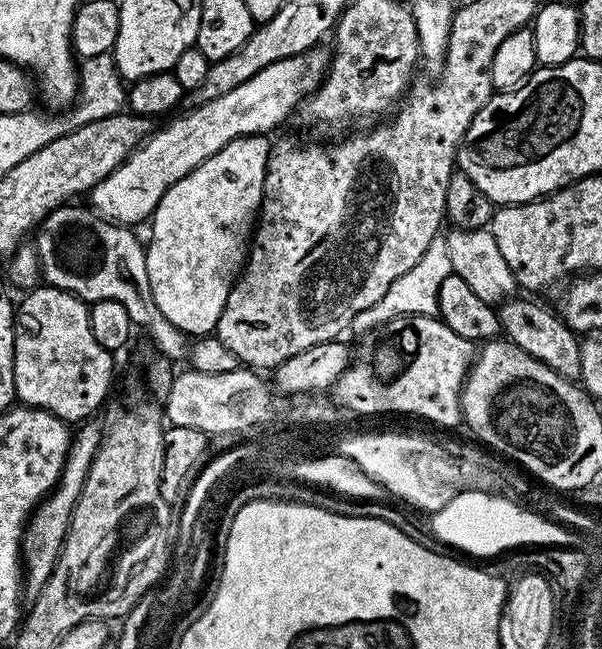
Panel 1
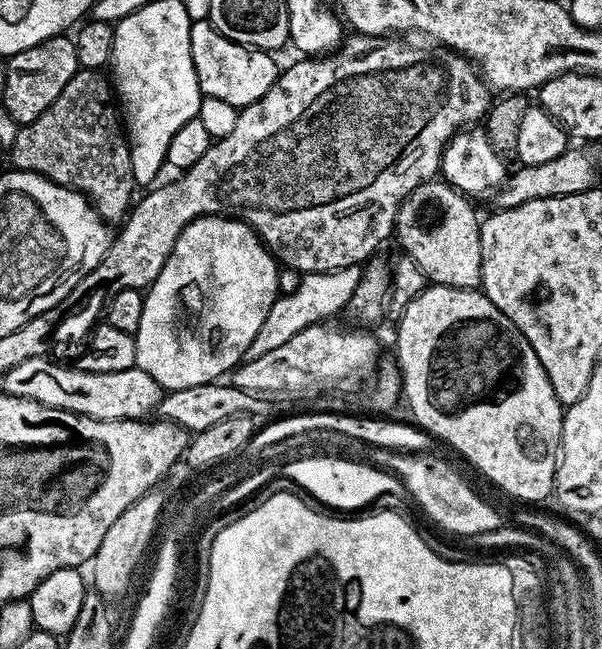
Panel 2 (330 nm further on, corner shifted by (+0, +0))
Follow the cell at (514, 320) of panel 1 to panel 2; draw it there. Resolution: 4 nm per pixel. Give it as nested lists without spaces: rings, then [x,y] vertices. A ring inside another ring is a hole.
[[[433,178],[424,184],[419,184],[400,204],[396,215],[394,240],[404,247],[403,255],[410,257],[432,284],[445,284],[451,288],[473,290],[480,288],[480,275],[482,274],[481,217],[476,216],[472,204],[473,201],[463,192],[457,192],[451,184],[440,178]]]

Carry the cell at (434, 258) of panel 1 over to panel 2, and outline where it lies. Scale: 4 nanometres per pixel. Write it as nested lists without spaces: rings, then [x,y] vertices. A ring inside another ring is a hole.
[[[352,267],[343,268],[334,272],[309,272],[305,273],[299,282],[299,286],[290,293],[285,293],[271,307],[260,331],[254,341],[246,350],[243,361],[253,361],[260,358],[267,351],[275,347],[285,345],[296,333],[310,325],[323,323],[331,319],[332,315],[341,312],[347,307],[353,294],[356,281],[356,270]]]

